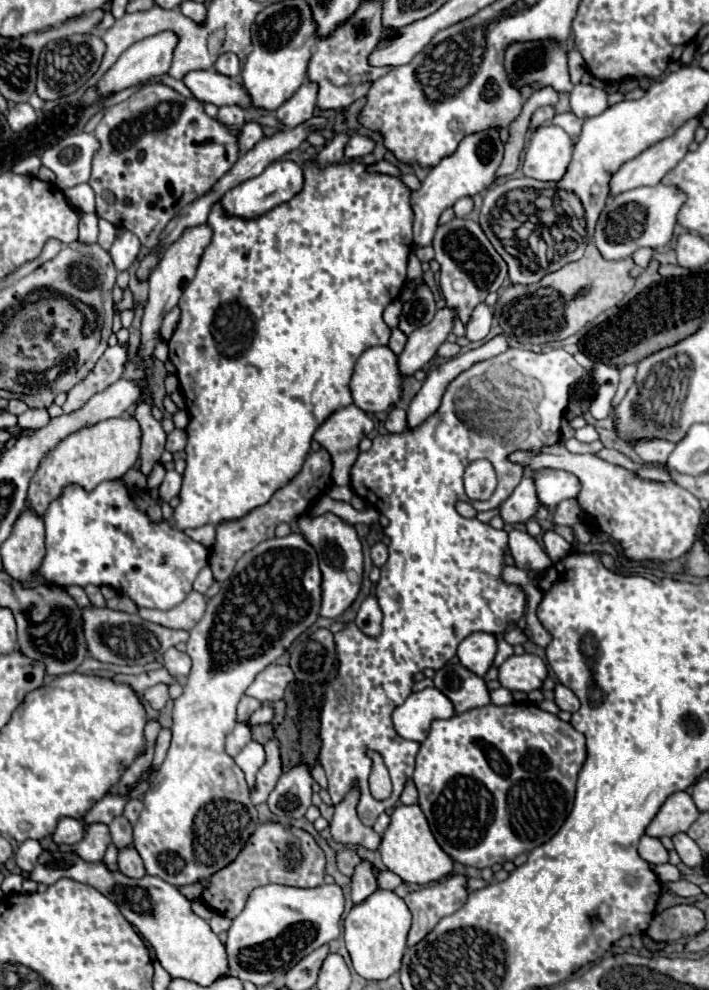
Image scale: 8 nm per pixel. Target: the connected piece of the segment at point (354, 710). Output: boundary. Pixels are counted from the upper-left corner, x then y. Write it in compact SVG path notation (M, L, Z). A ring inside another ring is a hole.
M511 348L505 354L479 362L469 370L461 372L447 386L441 398L441 406L433 416L429 416L413 430L373 438L373 446L367 452L359 452L355 464L351 466L351 486L355 494L367 498L371 506L387 516L391 522L385 528L385 534L391 538L389 560L381 568L381 580L375 586L375 596L383 612L383 632L377 638L369 638L361 634L361 630L357 630L353 622L349 622L345 630L335 634L341 666L337 678L327 684L325 692L325 704L321 712L323 744L319 758L329 780L329 794L333 804L341 802L341 798L349 792L351 782L357 780L357 786L361 790L357 814L365 826L373 826L381 812L387 812L397 804L405 778L409 778L415 770L419 744L401 738L391 722L393 710L411 694L413 674L425 668L439 670L441 666L445 666L455 656L461 640L469 634L487 632L499 636L507 630L511 622L517 622L525 614L527 598L523 590L515 584L505 584L501 580L507 532L495 530L479 520L459 516L455 510L455 502L467 500L469 504L473 504L475 510L493 510L501 502L505 502L523 476L521 466L509 462L507 456L519 448L537 450L537 446L553 444L559 440L561 414L567 408L571 384L577 383L581 376L583 368L563 348L539 354ZM477 458L485 458L493 464L499 482L499 488L495 488L493 496L485 502L471 502L463 490L463 470ZM367 748L379 752L389 770L393 792L387 800L375 800L369 792L367 780L373 762L365 756Z

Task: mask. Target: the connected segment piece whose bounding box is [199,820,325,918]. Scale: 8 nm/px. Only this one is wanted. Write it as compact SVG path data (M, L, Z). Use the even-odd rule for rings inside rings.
M267 820L255 828L255 832L247 838L245 846L231 864L217 870L209 878L199 880L199 884L203 884L201 898L207 908L227 918L235 918L243 910L245 898L249 896L249 890L253 890L253 886L275 882L297 888L315 888L323 884L323 876L325 852L319 848L315 838L301 828Z

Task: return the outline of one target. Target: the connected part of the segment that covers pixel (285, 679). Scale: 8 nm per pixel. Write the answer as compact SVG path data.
M269 664L255 676L245 694L257 698L259 702L277 702L285 698L285 690L291 682L295 682L295 676L289 666Z

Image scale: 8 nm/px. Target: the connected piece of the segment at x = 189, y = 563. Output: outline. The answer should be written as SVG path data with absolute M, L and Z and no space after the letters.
M121 478L105 480L95 490L87 492L79 484L69 484L63 488L61 496L49 504L43 514L47 538L45 538L45 556L37 570L37 578L43 582L67 588L67 586L111 586L115 592L129 596L139 608L157 608L169 610L185 600L191 592L191 586L203 566L209 560L209 548L201 542L191 540L183 530L171 526L167 520L151 522L149 516L137 510L129 490Z

